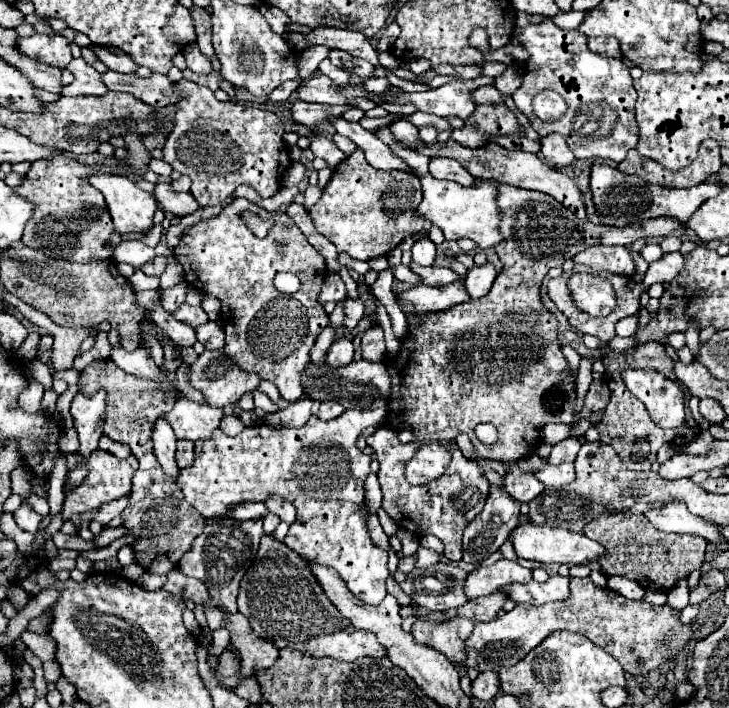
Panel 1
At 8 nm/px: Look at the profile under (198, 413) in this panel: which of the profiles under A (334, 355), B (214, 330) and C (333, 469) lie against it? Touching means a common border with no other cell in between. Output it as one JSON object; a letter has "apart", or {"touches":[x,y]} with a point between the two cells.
{"A":"apart","B":"apart","C":{"touches":[209,436]}}

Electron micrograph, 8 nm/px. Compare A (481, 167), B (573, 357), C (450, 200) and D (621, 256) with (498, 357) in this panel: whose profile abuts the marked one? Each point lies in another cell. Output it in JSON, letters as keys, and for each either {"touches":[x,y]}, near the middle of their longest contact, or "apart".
{"A":{"touches":[550,196]},"B":{"touches":[566,362]},"C":{"touches":[501,217]},"D":{"touches":[597,244]}}

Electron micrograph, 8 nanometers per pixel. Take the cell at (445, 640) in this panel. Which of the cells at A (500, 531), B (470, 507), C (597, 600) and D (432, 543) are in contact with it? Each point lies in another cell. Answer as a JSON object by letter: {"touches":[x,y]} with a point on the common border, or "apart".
{"A":"apart","B":"apart","C":{"touches":[463,645]},"D":"apart"}

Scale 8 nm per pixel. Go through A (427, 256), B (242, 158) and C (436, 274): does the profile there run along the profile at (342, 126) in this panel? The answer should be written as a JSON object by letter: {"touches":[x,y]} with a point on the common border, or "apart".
{"A":"apart","B":"apart","C":"apart"}

